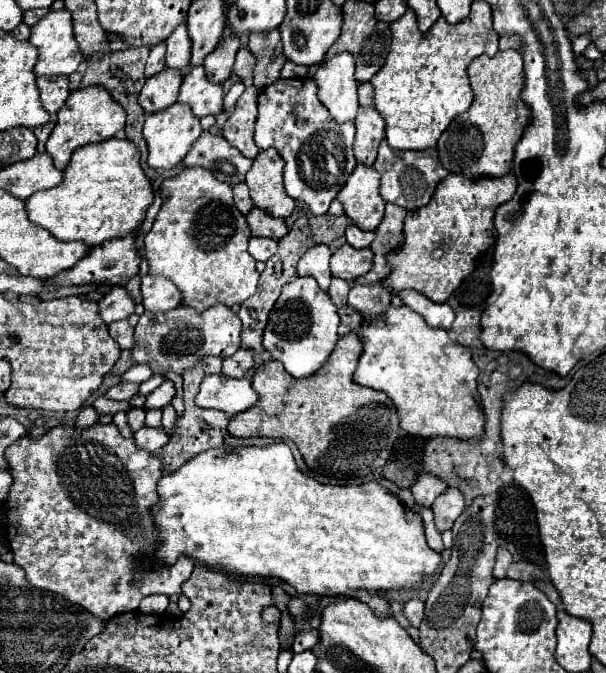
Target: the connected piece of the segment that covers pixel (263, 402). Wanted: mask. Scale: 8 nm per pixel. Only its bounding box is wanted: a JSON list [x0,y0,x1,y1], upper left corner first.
[227,332,399,478]

